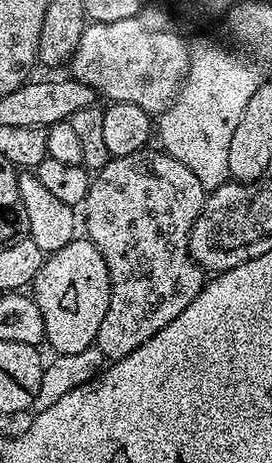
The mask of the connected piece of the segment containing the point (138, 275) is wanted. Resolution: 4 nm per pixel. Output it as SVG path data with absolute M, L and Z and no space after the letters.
M162 150L151 151L111 157L101 171L92 175L87 197L81 205L81 220L87 223L86 239L97 246L109 270L109 310L105 310L105 318L101 318L101 330L97 330L94 347L111 362L133 354L133 350L149 342L157 330L169 326L169 322L197 298L205 283L204 269L189 255L186 243L193 222L203 212L208 193L189 166Z

